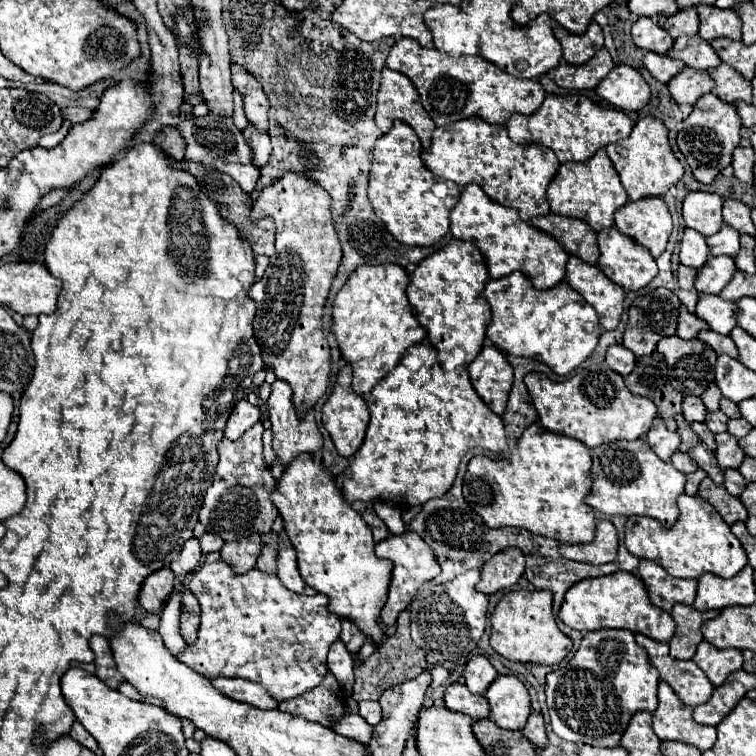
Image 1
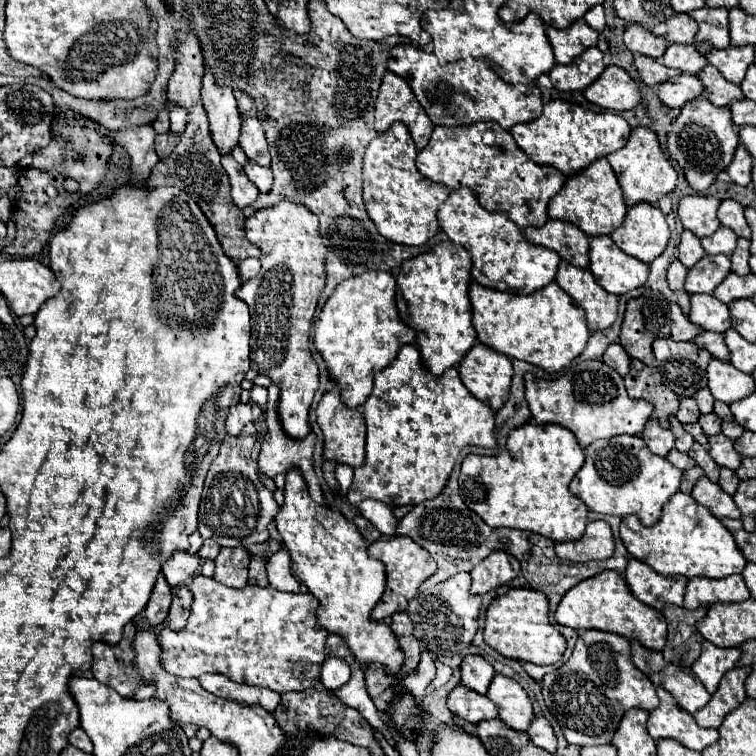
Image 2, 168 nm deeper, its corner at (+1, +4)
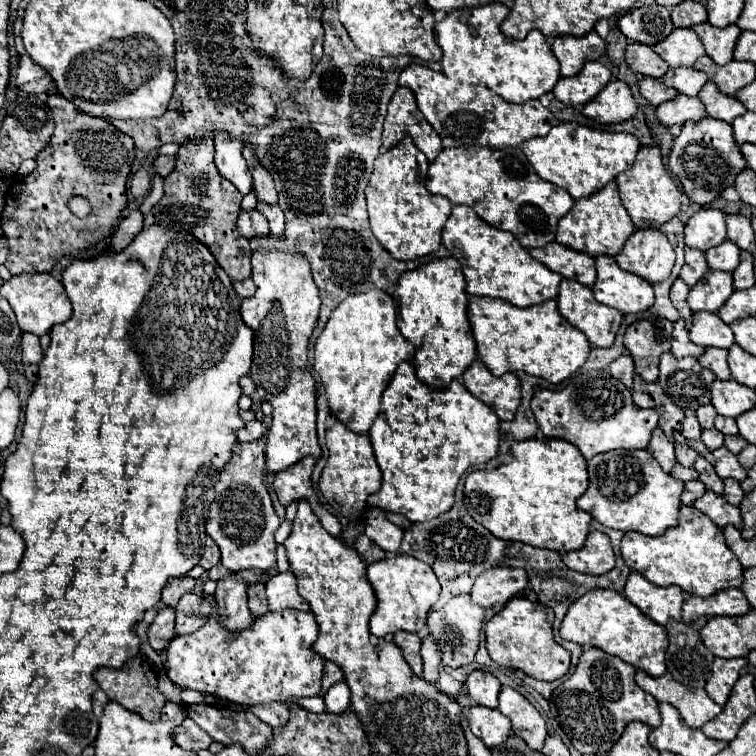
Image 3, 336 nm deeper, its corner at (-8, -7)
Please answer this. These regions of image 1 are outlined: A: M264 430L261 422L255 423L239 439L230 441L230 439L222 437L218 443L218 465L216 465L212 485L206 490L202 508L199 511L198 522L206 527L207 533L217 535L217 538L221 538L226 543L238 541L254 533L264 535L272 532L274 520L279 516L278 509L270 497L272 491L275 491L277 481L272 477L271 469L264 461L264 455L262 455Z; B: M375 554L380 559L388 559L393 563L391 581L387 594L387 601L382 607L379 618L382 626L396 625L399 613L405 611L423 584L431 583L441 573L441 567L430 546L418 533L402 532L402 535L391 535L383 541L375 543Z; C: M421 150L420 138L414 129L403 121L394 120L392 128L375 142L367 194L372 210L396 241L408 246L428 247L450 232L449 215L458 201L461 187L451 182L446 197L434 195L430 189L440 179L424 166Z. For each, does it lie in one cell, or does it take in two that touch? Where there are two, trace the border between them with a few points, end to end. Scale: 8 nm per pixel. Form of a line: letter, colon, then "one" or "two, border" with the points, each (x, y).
A: one
B: one
C: one

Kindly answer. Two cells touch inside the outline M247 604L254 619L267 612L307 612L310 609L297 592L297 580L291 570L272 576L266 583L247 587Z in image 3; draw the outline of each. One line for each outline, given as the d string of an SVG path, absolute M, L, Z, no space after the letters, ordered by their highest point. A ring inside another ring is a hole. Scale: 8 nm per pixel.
M291 570L276 574L266 581L265 593L269 612L307 612L310 609L297 592L297 580Z
M257 583L247 587L247 604L254 619L266 615L269 612L267 608L267 598L265 593L265 583Z

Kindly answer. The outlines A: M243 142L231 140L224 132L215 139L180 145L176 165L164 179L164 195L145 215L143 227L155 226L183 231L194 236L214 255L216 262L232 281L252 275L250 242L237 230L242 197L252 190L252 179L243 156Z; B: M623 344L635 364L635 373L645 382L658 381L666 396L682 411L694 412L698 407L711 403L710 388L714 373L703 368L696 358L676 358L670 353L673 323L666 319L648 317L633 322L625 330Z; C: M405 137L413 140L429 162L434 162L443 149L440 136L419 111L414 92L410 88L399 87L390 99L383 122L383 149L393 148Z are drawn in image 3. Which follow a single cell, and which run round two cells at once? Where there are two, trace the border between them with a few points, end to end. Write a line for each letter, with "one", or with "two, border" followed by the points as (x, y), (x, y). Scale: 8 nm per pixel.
A: two, border (213, 139), (213, 164), (215, 168), (243, 196)
B: two, border (669, 352), (665, 351), (659, 356), (657, 380)
C: one

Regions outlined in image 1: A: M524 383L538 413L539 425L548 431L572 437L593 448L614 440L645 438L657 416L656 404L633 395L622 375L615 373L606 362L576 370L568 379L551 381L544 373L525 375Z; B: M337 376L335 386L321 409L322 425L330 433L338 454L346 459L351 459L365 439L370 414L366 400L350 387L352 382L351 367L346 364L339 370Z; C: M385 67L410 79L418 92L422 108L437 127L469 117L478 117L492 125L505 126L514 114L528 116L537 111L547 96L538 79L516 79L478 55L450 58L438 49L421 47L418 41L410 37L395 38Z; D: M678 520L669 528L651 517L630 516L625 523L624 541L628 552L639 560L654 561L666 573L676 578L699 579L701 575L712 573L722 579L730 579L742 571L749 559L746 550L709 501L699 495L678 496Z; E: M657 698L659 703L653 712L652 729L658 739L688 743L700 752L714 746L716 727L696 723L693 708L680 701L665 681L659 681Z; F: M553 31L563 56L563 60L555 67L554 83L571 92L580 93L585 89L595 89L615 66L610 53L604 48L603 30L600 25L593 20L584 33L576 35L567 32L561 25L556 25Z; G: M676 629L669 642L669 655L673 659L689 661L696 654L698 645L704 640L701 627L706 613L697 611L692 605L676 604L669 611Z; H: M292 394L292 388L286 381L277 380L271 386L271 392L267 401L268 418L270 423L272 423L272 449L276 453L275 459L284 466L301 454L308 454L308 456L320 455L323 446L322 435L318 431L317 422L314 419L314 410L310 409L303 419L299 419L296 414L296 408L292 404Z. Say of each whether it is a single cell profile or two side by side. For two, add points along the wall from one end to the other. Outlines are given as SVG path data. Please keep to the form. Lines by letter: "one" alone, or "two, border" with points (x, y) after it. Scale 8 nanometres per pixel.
A: one
B: one
C: one
D: one
E: one
F: two, border (603, 47), (582, 64), (571, 64), (563, 59)
G: one
H: one

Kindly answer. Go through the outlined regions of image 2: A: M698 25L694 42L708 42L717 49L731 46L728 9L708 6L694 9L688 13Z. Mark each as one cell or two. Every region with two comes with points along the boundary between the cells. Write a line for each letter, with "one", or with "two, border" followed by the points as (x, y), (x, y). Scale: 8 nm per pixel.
A: one

